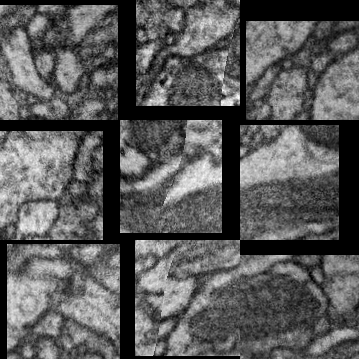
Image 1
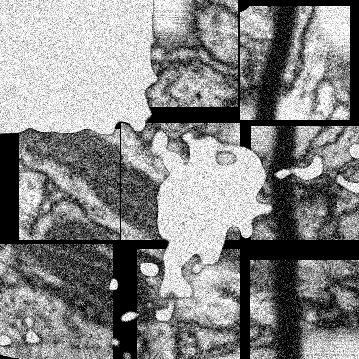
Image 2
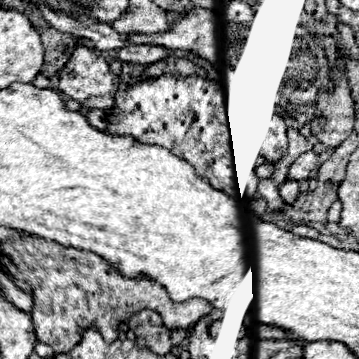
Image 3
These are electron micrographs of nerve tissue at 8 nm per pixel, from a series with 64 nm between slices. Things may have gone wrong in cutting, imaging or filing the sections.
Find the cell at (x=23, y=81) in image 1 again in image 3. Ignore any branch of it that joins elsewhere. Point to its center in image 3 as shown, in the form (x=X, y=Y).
(x=306, y=163)

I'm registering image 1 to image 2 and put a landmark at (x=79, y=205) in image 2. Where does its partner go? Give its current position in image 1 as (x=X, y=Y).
(x=286, y=264)

